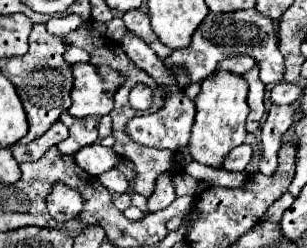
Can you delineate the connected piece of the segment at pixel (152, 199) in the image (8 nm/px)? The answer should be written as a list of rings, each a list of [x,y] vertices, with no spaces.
[[[160,175],[158,177],[158,183],[156,183],[154,193],[146,199],[146,207],[148,207],[150,213],[168,207],[176,199],[174,185],[170,185],[170,179],[172,179],[172,175]]]

